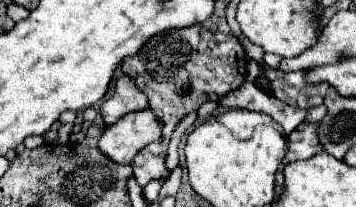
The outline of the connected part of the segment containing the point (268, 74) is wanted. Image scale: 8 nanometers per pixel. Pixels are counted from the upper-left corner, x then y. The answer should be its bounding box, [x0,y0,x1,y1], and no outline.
[246,59,328,109]

